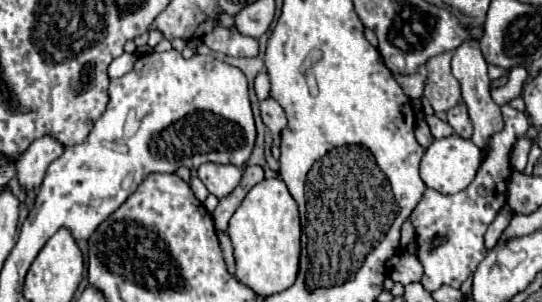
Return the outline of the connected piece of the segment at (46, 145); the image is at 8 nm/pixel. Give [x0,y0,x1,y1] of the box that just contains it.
[16,134,64,190]

